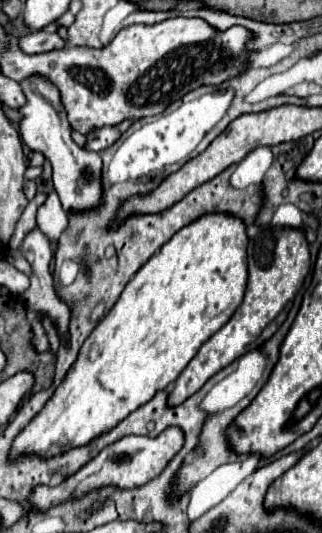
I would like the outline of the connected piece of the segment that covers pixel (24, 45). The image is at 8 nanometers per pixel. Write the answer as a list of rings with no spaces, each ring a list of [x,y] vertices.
[[[31,32],[27,36],[19,38],[19,48],[25,54],[41,54],[41,52],[51,52],[51,50],[59,50],[63,48],[65,42],[61,40],[61,36],[57,32]]]

